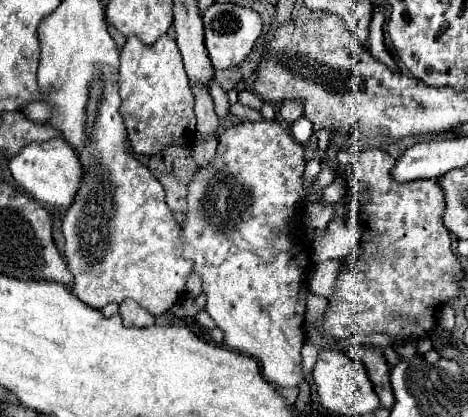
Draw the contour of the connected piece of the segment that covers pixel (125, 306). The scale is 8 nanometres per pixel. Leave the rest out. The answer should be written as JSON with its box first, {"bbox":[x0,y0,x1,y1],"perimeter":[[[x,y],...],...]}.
{"bbox":[120,300,154,326],"perimeter":[[[132,300],[120,304],[120,316],[124,320],[124,326],[152,326],[154,324],[154,316]]]}

